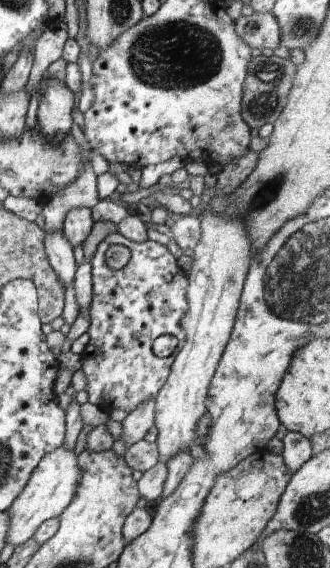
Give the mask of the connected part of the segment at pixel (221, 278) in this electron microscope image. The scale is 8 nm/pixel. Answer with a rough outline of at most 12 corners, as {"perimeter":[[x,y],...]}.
{"perimeter":[[200,217],[189,309],[156,395],[159,461],[201,443],[251,261],[239,219]]}

